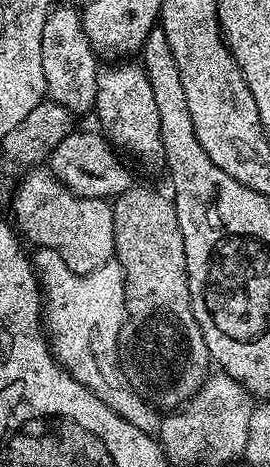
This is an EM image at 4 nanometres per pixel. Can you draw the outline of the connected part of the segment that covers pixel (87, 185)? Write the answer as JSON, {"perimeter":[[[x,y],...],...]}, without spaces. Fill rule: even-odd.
{"perimeter":[[[81,129],[71,131],[68,137],[60,141],[60,145],[56,145],[56,149],[50,151],[48,169],[72,193],[89,199],[109,200],[135,186],[136,179],[126,168],[127,160],[119,154],[114,144],[105,134],[95,131],[81,131]]]}

